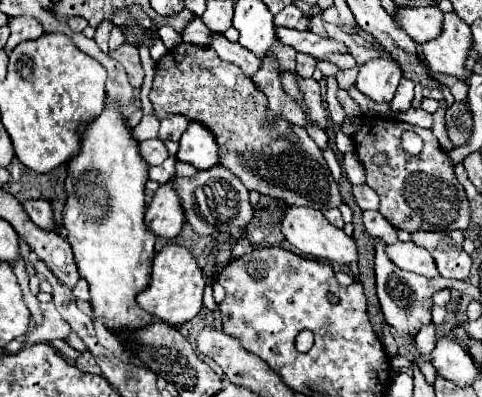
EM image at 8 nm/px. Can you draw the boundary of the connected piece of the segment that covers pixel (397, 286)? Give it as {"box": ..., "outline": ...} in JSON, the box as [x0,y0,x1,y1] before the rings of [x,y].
{"box":[374,241,452,335],"outline":[[[378,241],[376,243],[376,261],[374,261],[374,271],[376,271],[376,289],[378,289],[378,299],[380,307],[384,313],[384,319],[388,325],[392,325],[400,335],[416,335],[418,329],[426,323],[430,323],[430,309],[432,309],[432,293],[444,287],[450,287],[452,281],[438,277],[438,279],[426,279],[416,273],[406,273],[398,269],[390,257],[386,257],[386,243]]]}

